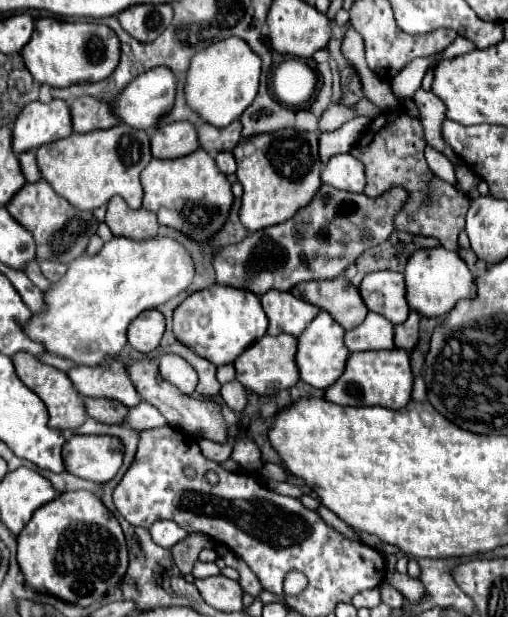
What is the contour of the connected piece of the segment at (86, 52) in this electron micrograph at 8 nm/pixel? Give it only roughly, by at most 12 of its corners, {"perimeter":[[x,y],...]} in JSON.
{"perimeter":[[35,21],[21,55],[63,89],[107,79],[119,39],[107,25]]}

